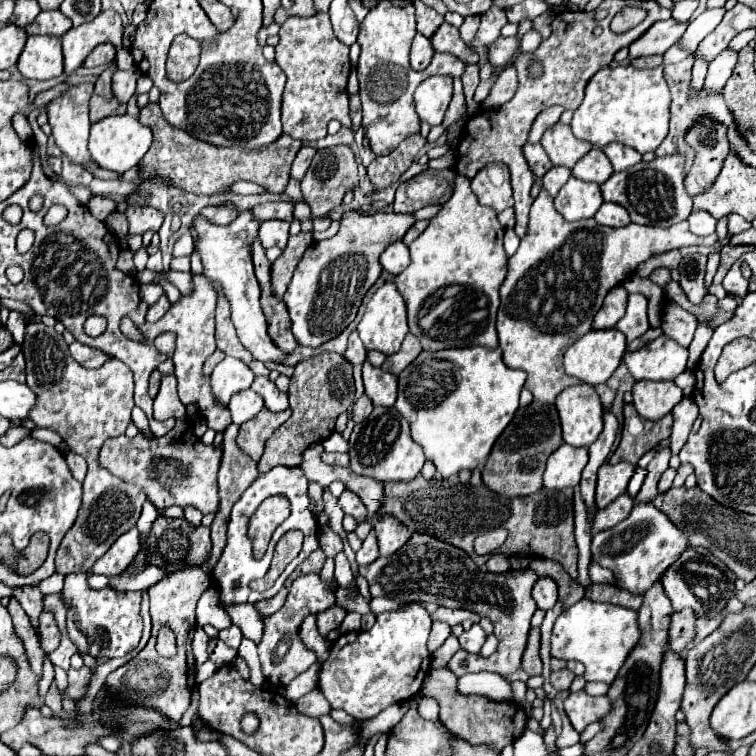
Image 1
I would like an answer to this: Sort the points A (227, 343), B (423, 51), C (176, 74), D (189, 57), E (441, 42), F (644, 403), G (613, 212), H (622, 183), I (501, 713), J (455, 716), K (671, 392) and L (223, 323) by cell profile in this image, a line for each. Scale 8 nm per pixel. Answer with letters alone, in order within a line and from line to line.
A L
B
C D
E
F K
G
H
I J

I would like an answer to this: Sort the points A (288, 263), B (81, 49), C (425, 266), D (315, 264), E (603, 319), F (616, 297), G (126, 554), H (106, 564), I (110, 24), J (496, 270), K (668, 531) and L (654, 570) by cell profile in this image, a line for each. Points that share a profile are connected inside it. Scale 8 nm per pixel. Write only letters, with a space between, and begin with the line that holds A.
A
B I
C J
D
E F
G H
K L

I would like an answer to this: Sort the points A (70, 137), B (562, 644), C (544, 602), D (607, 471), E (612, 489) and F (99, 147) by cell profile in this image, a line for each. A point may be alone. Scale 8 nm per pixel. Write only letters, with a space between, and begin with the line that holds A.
A
B
C
D E
F

